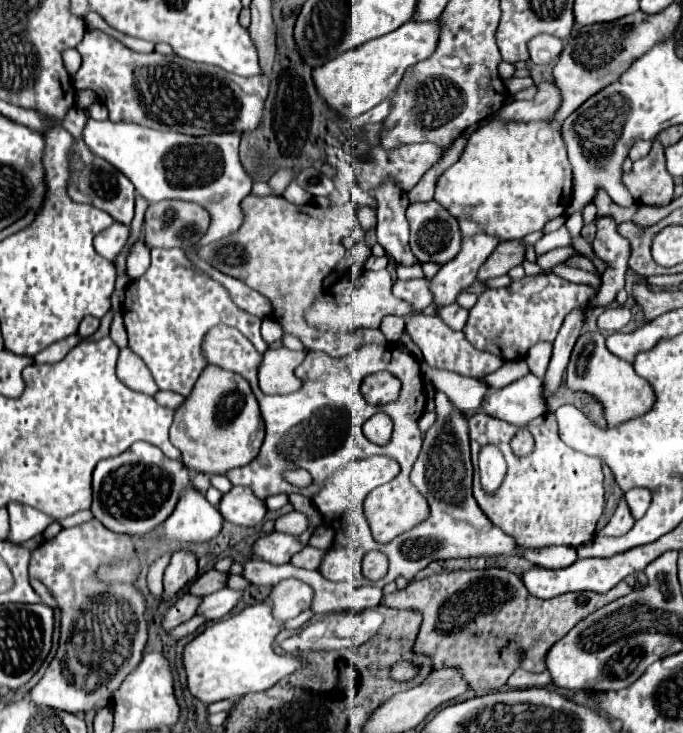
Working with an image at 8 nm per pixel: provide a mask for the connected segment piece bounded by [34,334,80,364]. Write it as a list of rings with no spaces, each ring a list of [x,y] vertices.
[[[72,334],[60,342],[54,342],[50,344],[48,348],[40,351],[40,354],[34,356],[34,362],[36,364],[56,364],[60,362],[76,344],[80,342],[80,336],[78,334]]]

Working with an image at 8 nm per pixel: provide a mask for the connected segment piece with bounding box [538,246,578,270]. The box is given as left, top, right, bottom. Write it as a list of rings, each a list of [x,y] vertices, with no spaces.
[[[564,246],[564,248],[556,248],[544,256],[538,256],[538,266],[544,268],[544,270],[550,270],[558,264],[562,264],[564,260],[572,258],[572,256],[578,256],[578,252],[572,248],[572,246]]]

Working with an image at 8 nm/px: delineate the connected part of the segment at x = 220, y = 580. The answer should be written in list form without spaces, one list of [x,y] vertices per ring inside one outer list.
[[[212,568],[212,570],[208,570],[206,574],[202,574],[202,576],[192,584],[190,592],[196,594],[196,596],[208,596],[208,594],[212,594],[212,592],[224,588],[226,582],[228,582],[228,574],[218,572],[218,570]]]

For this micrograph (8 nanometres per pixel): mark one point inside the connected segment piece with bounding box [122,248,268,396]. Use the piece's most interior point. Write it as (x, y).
(167, 311)

